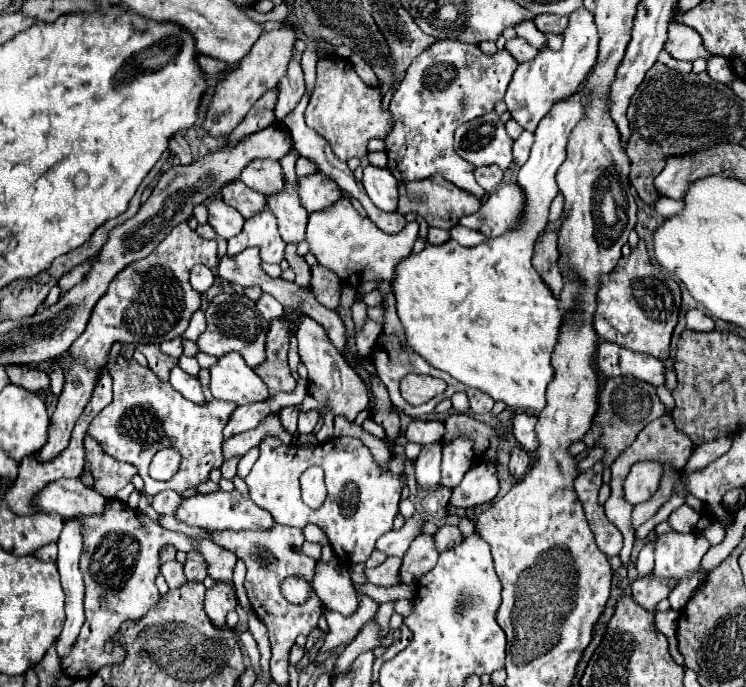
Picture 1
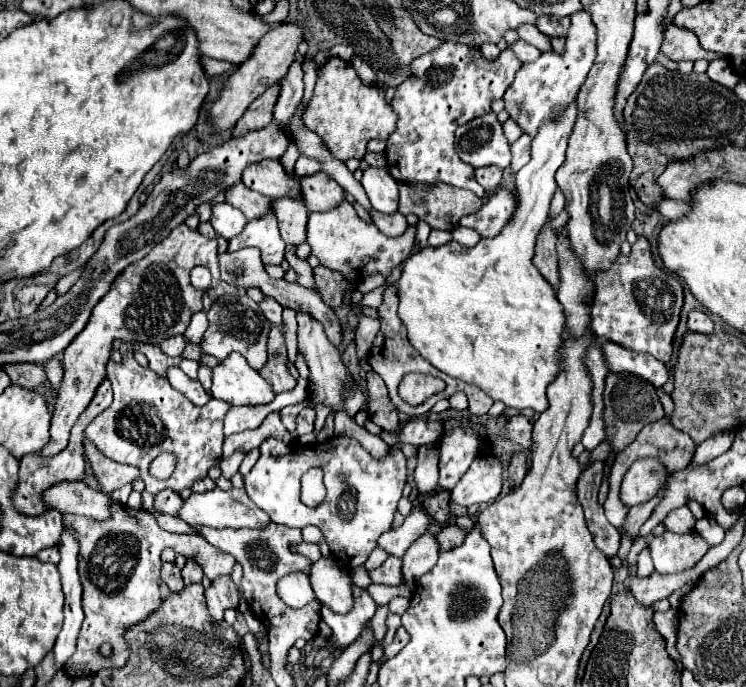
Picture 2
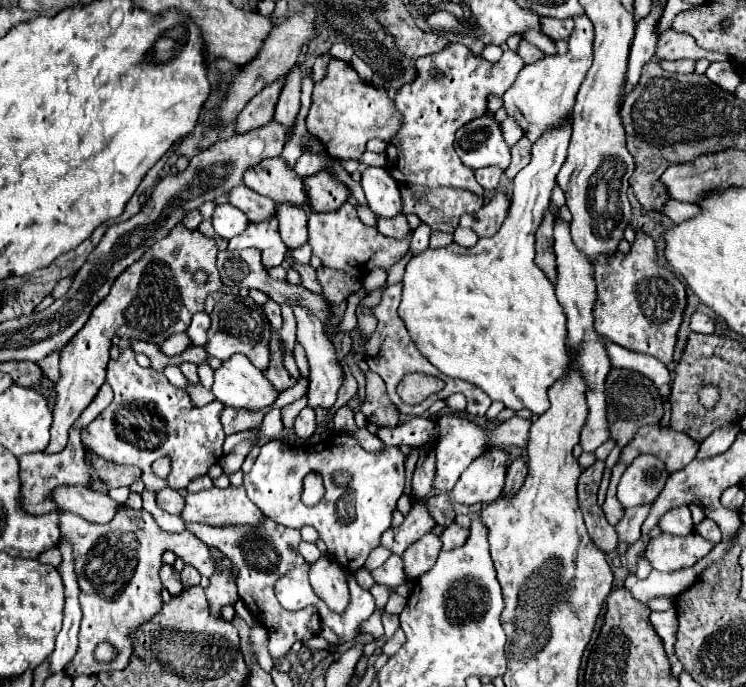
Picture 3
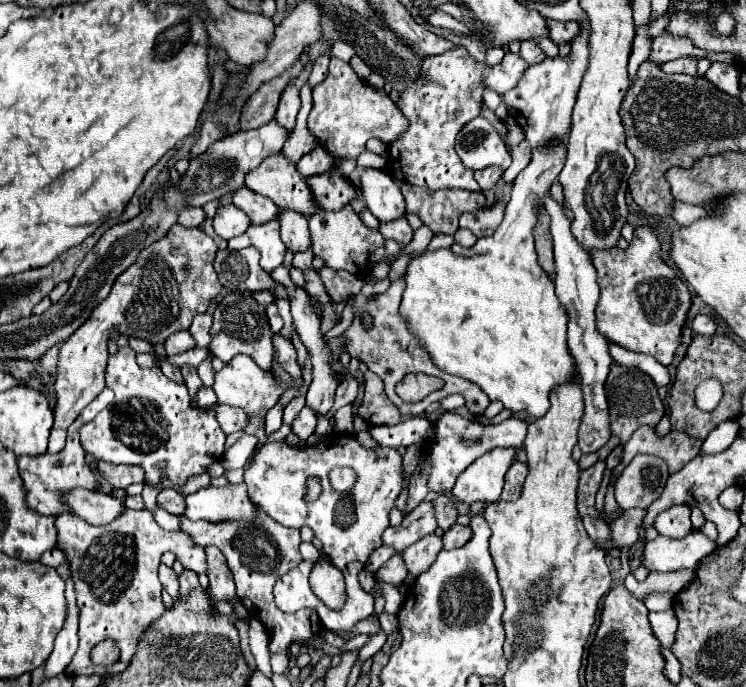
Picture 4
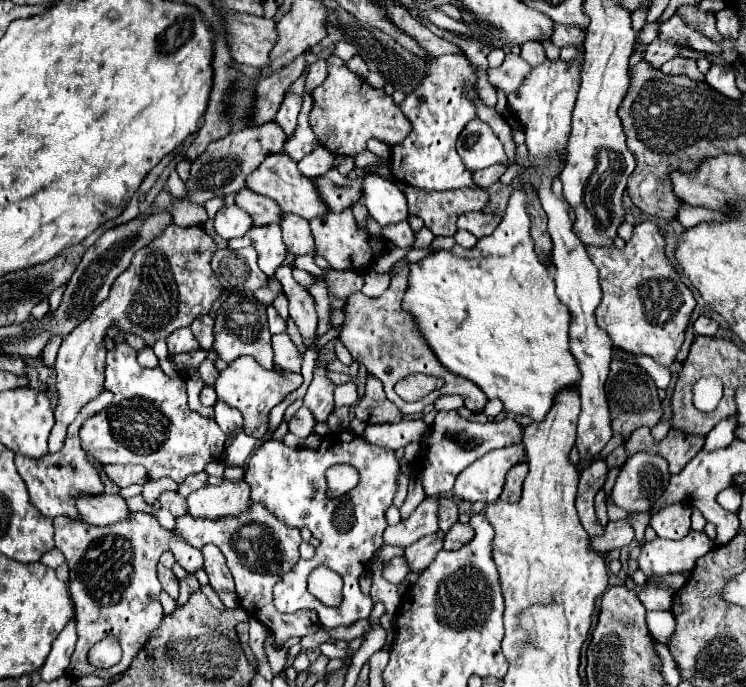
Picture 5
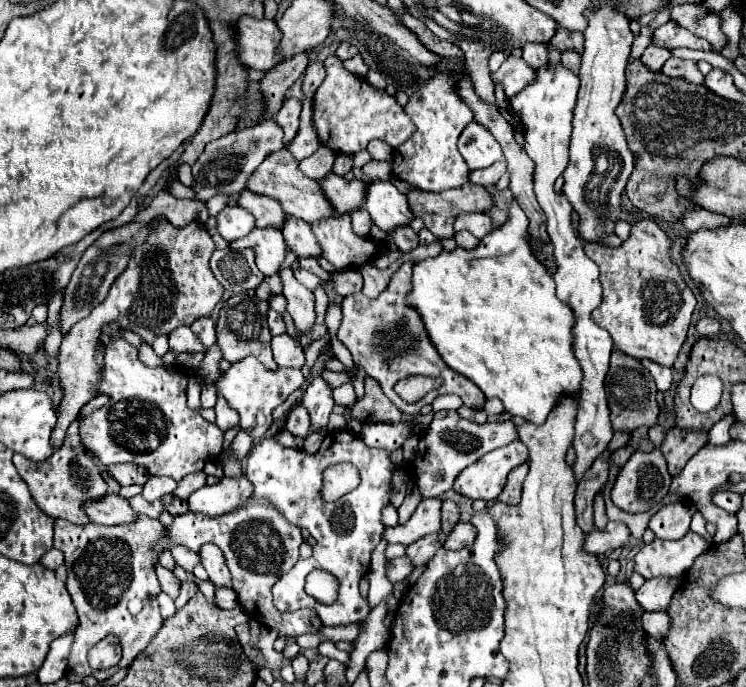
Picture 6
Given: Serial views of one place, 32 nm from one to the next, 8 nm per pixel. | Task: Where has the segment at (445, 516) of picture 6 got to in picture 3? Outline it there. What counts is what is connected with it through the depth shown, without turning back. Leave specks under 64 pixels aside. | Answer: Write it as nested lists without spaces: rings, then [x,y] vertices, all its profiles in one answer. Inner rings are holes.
[[[434,494],[426,500],[426,506],[428,506],[428,512],[430,516],[436,520],[438,526],[446,528],[454,522],[454,510],[452,510],[452,504],[448,504],[448,496],[446,494]]]

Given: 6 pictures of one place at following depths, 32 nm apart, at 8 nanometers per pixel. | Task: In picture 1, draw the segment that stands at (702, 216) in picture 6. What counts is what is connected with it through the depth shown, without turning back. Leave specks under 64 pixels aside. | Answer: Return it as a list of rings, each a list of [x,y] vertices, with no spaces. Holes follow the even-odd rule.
[[[660,196],[660,200],[654,202],[654,210],[664,218],[678,214],[682,210],[682,206],[684,206],[682,200],[672,200],[672,198],[664,198],[664,196]]]

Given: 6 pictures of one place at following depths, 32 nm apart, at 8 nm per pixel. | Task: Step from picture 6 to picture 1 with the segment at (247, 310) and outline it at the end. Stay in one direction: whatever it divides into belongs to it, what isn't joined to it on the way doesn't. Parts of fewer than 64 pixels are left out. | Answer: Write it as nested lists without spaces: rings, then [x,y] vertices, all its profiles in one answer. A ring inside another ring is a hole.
[[[222,292],[208,304],[204,314],[206,314],[208,326],[196,342],[200,352],[206,352],[206,354],[218,358],[218,356],[234,350],[244,358],[244,362],[250,368],[262,364],[262,360],[266,358],[264,342],[266,342],[266,332],[268,332],[268,320],[264,320],[256,312],[256,306],[250,298],[246,298],[244,294],[236,294],[236,292],[234,294]]]

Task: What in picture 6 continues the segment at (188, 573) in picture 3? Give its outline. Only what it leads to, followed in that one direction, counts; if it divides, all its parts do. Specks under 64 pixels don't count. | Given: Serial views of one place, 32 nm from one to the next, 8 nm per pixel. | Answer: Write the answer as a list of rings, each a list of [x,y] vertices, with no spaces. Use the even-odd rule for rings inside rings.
[[[182,582],[182,586],[180,586],[180,596],[176,598],[176,608],[182,608],[196,590],[198,590],[198,584],[196,584],[196,582]]]

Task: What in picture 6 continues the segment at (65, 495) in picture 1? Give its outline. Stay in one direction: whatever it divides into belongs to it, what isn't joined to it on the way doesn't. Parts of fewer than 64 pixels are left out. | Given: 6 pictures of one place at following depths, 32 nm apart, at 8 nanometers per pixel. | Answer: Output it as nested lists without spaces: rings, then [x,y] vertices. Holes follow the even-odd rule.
[[[106,494],[98,500],[84,502],[84,514],[92,524],[126,524],[136,520],[136,512],[132,512],[128,500],[120,494]]]

